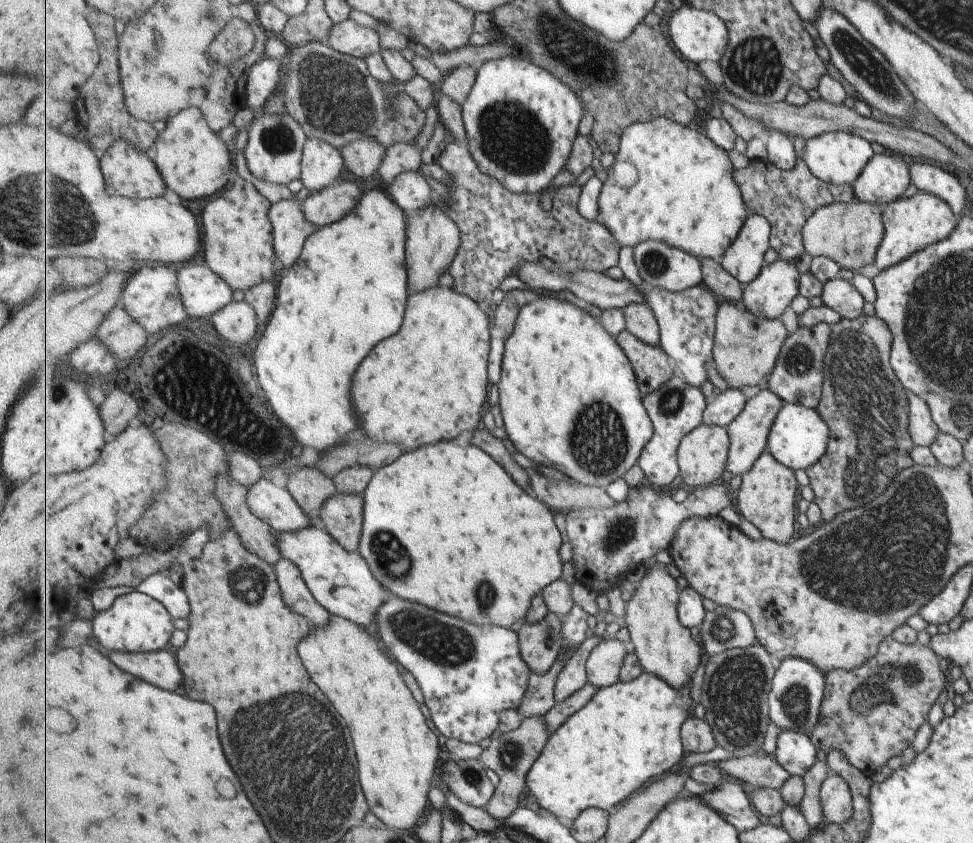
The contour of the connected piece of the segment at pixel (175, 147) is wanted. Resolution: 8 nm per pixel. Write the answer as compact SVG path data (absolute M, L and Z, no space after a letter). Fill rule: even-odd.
M188 108L172 116L156 140L152 154L167 188L175 192L181 200L219 195L219 192L231 184L229 174L232 174L233 152L229 152L221 136L211 130L199 108Z

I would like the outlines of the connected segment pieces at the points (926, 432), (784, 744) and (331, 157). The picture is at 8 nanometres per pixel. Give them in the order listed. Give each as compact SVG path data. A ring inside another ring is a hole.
M906 393L907 398L907 428L909 436L915 446L928 447L937 438L939 428L930 416L928 406L924 399L911 393Z
M784 730L779 734L774 757L792 777L802 777L815 762L815 751L808 735L797 730Z
M308 137L302 160L300 181L304 192L314 193L333 186L346 169L340 148L320 138Z

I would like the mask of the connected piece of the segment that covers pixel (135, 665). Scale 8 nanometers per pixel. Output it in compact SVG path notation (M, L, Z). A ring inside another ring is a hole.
M169 650L141 653L113 651L109 655L125 672L131 672L133 676L139 676L151 684L159 684L159 688L175 692L185 682L179 661Z

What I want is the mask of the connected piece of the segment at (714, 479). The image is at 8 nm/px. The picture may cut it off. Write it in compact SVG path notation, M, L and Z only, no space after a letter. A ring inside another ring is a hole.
M701 424L683 438L678 450L680 476L687 486L704 487L721 482L721 476L727 470L729 462L729 435L726 428Z

